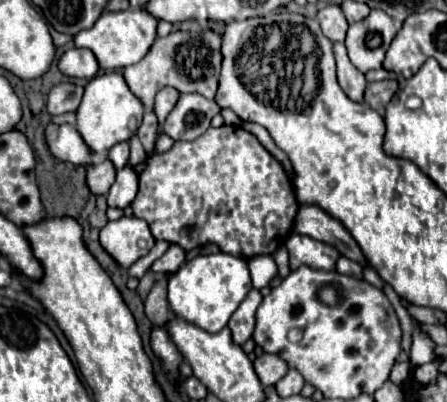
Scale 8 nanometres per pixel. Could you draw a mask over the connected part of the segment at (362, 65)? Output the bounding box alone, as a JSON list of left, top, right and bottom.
[346,10,398,74]

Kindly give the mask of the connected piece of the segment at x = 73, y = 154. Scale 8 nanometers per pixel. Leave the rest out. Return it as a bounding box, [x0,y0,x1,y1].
[46,124,92,166]

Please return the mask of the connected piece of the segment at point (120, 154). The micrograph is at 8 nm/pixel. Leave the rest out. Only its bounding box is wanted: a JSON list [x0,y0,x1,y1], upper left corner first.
[108,142,128,168]

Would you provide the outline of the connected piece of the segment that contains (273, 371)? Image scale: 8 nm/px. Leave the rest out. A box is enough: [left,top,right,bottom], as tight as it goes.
[254,352,288,386]

